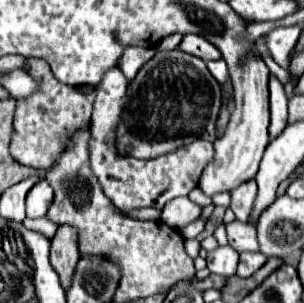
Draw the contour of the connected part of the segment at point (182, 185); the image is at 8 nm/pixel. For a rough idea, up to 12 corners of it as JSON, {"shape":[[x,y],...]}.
{"shape":[[129,79],[101,81],[89,163],[123,213],[187,197],[213,159],[205,139],[151,161],[117,151]]}

